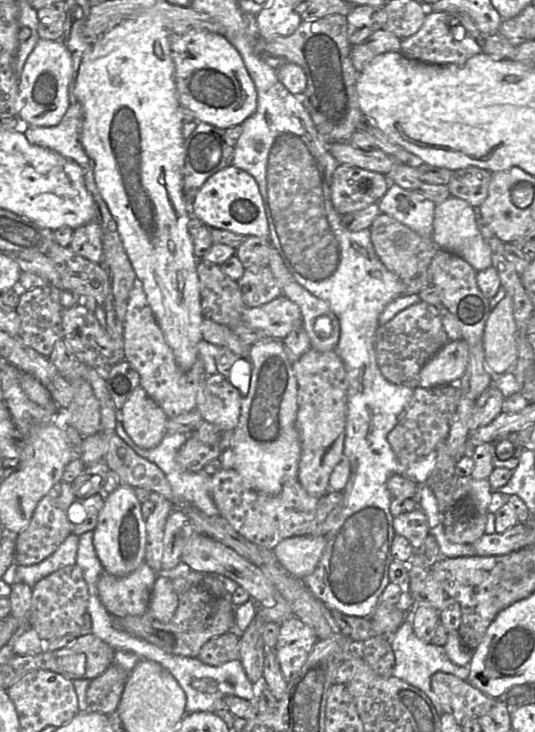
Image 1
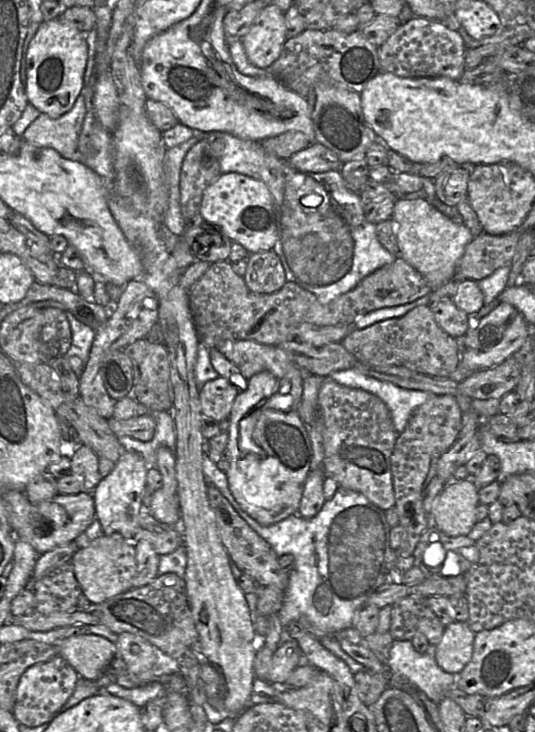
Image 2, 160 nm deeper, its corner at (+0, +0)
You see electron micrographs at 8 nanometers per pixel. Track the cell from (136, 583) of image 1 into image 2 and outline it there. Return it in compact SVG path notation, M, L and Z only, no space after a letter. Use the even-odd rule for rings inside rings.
M102 534L89 546L78 549L70 560L82 594L91 603L101 603L132 588L137 572L135 542L125 540L120 534Z

